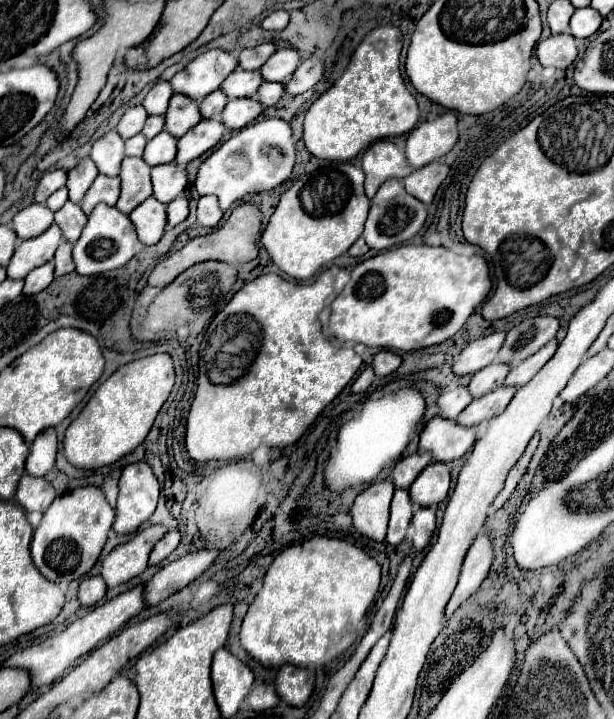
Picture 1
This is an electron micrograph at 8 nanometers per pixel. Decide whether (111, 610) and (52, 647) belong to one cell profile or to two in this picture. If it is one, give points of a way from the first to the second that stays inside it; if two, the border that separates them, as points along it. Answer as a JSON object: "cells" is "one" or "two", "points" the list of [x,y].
{"cells":"one","points":[[87,639]]}

